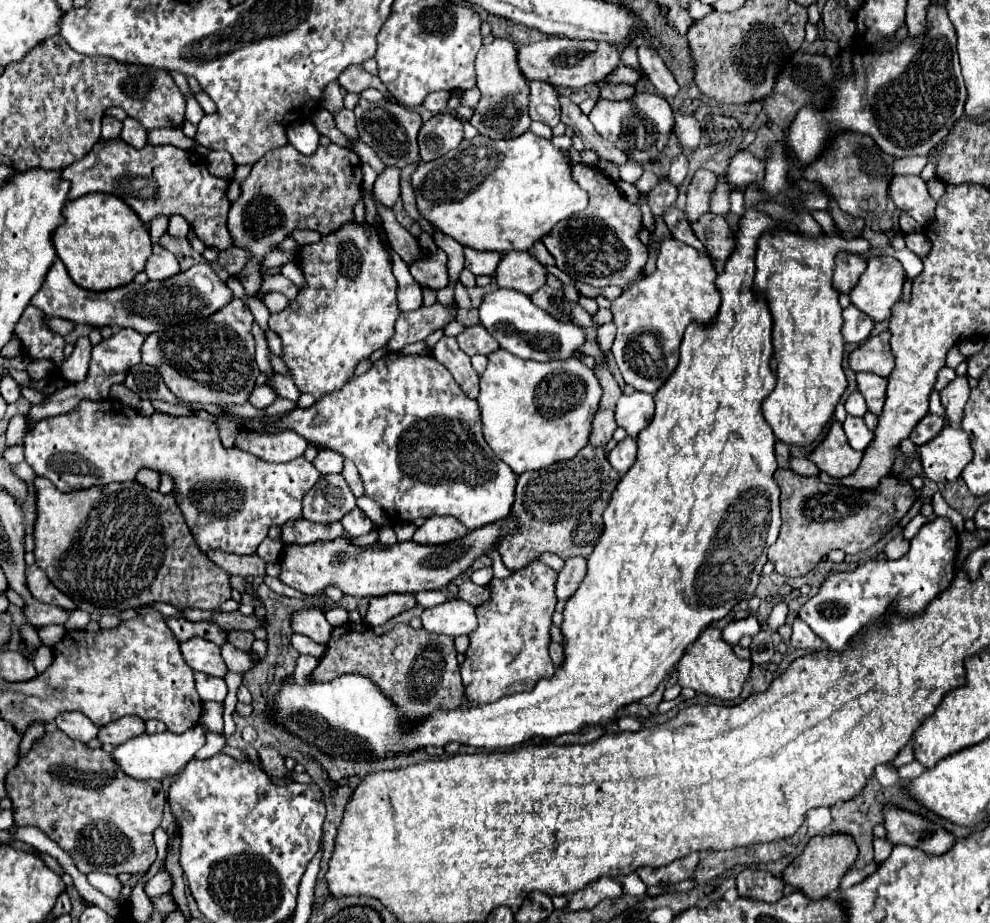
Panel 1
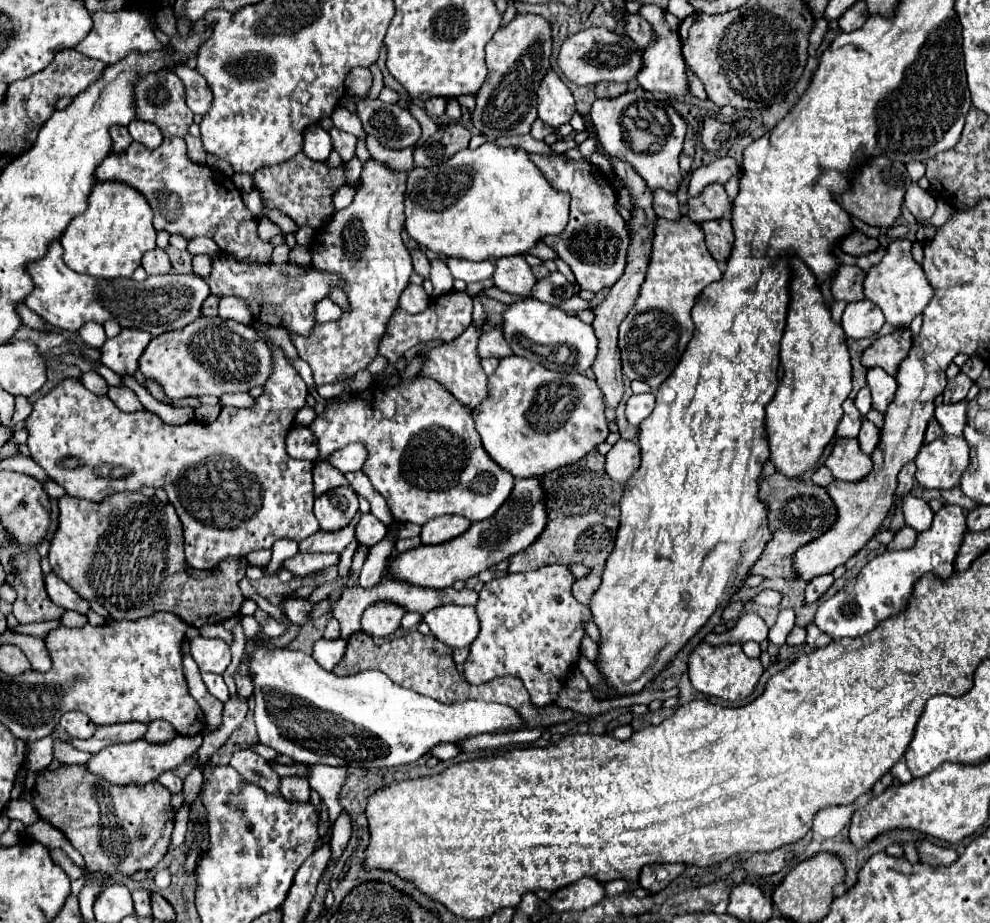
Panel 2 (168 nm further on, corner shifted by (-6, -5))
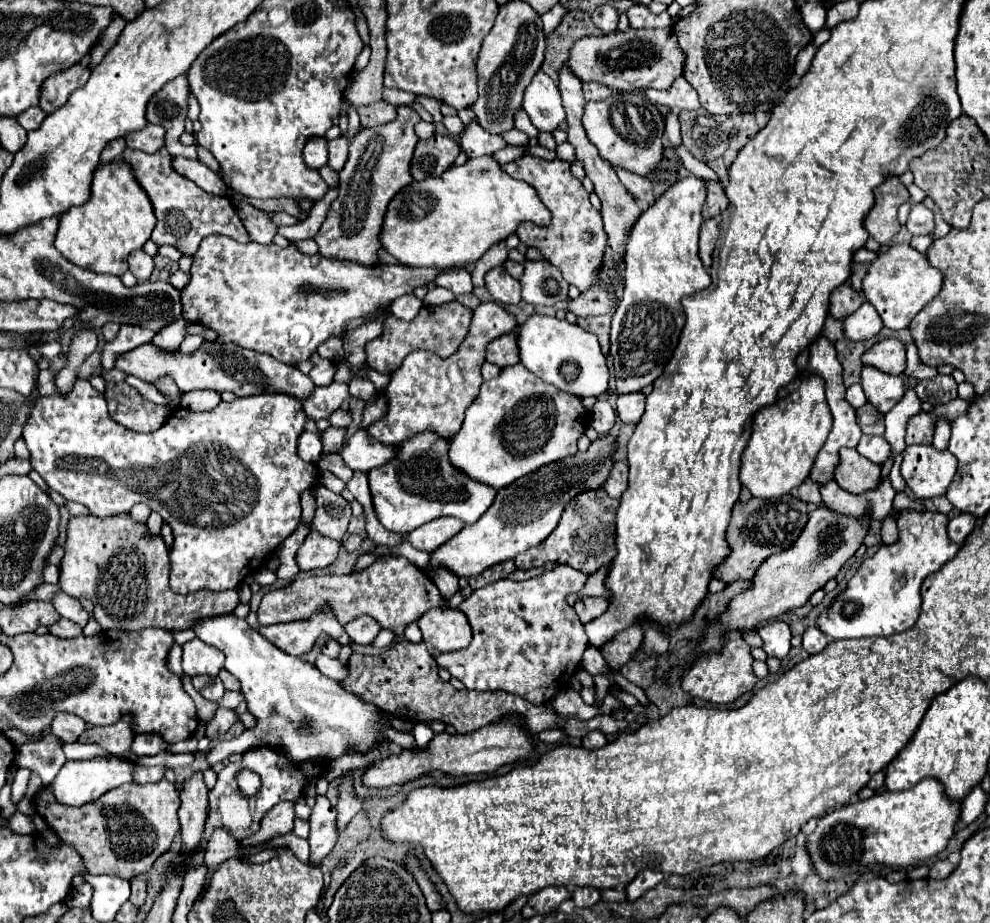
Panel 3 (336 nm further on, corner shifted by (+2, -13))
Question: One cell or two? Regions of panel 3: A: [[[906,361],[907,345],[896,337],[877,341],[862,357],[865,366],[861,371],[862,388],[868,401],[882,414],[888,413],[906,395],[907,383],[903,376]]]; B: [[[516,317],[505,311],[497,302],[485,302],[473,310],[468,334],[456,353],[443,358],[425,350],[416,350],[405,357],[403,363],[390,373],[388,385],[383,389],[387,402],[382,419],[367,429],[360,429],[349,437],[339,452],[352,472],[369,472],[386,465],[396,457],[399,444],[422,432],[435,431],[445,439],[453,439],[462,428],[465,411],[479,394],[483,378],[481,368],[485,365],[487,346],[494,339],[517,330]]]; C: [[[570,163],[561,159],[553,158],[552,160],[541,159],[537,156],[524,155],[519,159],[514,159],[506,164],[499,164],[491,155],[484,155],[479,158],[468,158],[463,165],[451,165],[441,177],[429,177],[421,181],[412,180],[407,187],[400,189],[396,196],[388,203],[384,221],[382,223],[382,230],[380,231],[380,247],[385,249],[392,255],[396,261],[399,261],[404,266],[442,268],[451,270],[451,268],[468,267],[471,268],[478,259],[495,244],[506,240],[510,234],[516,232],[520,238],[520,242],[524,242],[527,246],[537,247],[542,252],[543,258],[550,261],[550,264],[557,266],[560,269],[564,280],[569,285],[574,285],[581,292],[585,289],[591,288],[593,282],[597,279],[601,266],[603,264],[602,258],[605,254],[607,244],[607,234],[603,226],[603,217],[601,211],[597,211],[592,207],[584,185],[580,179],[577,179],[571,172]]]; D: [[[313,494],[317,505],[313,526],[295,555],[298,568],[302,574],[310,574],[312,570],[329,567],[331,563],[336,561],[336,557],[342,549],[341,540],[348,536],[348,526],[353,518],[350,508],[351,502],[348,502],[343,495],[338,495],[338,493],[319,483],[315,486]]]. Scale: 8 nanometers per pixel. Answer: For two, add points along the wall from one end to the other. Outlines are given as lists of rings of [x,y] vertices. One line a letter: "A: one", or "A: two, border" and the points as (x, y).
A: two, border (865, 366), (871, 364), (885, 372), (902, 374)
B: two, border (364, 430), (381, 443), (395, 444), (397, 446)
C: two, border (500, 164), (502, 170), (527, 182), (550, 213), (547, 224), (522, 220), (516, 231)
D: two, border (311, 527), (324, 536), (340, 541)

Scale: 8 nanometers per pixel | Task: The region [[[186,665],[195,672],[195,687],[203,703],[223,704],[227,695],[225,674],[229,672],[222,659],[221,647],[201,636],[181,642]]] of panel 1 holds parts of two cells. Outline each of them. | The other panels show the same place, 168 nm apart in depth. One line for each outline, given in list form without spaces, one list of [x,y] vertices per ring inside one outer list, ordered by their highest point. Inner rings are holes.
[[[194,636],[181,642],[180,649],[186,665],[190,666],[195,673],[224,678],[229,672],[222,659],[221,647],[214,644],[214,641]]]
[[[195,673],[195,687],[203,703],[223,704],[227,695],[227,684],[224,678]]]

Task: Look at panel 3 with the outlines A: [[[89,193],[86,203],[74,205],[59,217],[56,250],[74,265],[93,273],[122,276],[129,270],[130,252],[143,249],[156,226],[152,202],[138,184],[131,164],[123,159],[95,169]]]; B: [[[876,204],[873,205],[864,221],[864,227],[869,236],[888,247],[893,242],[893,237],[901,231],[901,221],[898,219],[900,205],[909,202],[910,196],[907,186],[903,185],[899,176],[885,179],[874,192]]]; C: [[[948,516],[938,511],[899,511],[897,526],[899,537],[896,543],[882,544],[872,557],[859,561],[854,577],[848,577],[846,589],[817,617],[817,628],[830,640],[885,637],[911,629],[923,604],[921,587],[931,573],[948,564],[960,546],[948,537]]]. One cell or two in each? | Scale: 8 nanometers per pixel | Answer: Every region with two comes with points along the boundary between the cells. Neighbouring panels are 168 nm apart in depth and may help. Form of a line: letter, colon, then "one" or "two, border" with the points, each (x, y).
A: one
B: one
C: one

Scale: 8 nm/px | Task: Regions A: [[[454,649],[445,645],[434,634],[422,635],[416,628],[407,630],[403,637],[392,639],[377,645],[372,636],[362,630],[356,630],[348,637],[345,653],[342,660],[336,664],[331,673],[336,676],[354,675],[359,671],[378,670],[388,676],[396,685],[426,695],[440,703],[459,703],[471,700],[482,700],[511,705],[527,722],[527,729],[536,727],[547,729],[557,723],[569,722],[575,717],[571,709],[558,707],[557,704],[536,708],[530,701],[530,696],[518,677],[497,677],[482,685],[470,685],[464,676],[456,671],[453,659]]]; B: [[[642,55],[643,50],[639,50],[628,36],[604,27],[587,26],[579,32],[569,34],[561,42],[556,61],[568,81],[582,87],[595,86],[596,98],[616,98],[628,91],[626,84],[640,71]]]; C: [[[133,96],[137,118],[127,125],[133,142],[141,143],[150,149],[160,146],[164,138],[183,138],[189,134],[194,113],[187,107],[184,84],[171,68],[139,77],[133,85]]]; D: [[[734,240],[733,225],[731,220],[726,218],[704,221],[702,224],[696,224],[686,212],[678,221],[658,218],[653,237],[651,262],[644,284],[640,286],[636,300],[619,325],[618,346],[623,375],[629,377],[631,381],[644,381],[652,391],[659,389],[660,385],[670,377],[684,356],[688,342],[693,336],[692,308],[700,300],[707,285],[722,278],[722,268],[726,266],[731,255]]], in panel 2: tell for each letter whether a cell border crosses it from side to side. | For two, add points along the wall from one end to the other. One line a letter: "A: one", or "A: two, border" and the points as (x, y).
A: one
B: two, border (625, 84), (623, 82), (602, 81), (595, 86)
C: two, border (137, 118), (152, 122), (164, 137)
D: two, border (700, 224), (699, 226), (703, 232), (703, 241), (709, 254), (722, 267)

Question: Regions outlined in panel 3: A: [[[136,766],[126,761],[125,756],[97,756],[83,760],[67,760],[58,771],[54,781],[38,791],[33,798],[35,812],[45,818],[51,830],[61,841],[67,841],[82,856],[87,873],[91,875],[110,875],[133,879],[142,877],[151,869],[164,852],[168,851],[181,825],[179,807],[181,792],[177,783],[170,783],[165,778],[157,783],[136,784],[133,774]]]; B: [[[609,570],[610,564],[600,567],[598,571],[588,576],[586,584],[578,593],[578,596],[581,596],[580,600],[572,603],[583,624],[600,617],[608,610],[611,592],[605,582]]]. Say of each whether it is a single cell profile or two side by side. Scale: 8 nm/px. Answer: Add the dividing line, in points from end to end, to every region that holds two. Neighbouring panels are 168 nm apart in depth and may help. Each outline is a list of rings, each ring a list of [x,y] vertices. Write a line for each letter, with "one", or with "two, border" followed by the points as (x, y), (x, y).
A: two, border (132, 782), (107, 790), (94, 800), (79, 806), (58, 802), (46, 787)
B: two, border (581, 598), (593, 595), (601, 596), (608, 600)

